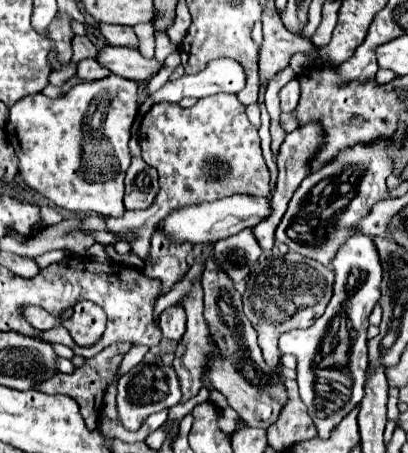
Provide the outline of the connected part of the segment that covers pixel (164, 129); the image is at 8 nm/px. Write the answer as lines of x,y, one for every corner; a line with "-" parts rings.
218,93
204,97
190,109
182,109
176,103
154,105
140,121
138,141
142,147
142,159
158,171
160,191
150,209
126,211
126,215
118,219
108,217
106,225
118,233
138,231
138,237
130,245
142,259
148,255
154,227
170,211
238,193
268,197
272,191
270,171
262,157
258,129
248,121
244,105
236,95

